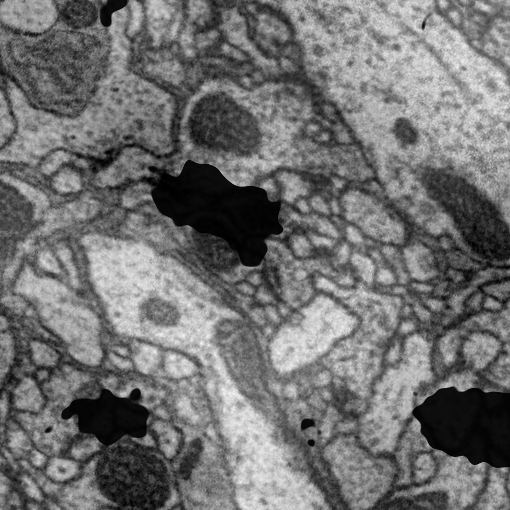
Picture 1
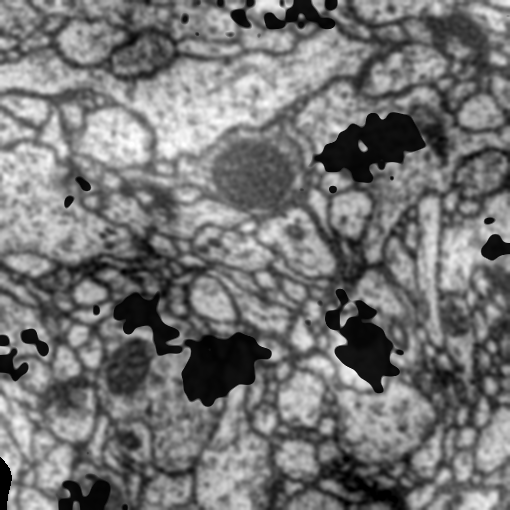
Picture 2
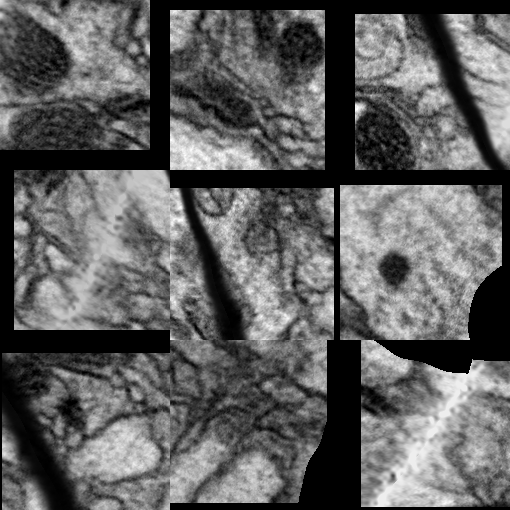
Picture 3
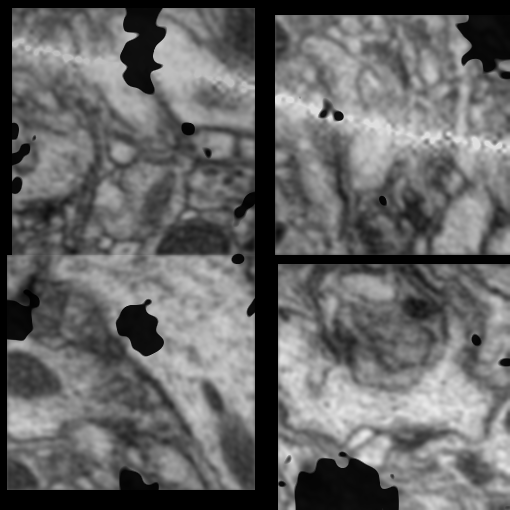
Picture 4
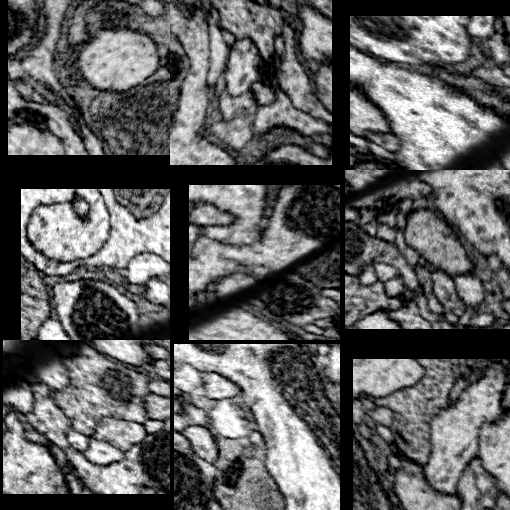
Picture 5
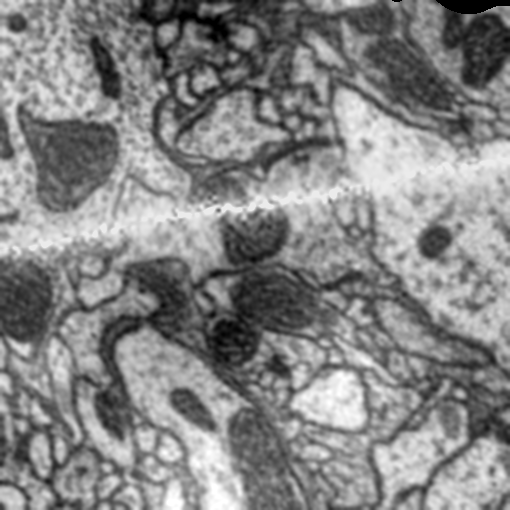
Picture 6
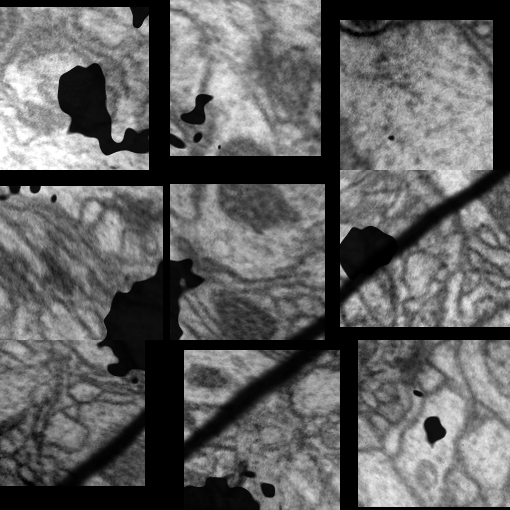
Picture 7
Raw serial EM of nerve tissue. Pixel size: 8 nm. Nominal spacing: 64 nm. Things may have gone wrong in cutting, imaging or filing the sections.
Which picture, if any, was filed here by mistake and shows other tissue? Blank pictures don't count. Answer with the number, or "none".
2

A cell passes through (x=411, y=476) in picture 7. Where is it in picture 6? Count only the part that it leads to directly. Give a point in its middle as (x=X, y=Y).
(x=407, y=465)

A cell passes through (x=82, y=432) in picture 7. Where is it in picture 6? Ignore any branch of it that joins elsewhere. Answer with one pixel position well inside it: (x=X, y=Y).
(x=38, y=449)

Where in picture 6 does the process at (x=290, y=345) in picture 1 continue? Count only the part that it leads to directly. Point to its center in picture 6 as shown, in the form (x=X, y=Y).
(x=334, y=402)

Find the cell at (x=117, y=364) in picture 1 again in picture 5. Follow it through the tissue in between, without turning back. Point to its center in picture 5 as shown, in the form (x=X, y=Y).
(x=162, y=369)

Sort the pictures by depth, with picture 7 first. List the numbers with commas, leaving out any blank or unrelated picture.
7, 4, 1, 5, 3, 6

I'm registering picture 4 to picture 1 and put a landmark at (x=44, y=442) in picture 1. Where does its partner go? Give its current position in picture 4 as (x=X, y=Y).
(x=115, y=230)

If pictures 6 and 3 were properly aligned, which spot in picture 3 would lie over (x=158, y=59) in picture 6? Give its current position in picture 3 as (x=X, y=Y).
(x=288, y=278)

